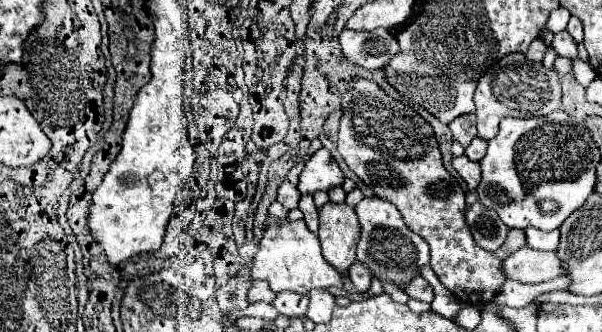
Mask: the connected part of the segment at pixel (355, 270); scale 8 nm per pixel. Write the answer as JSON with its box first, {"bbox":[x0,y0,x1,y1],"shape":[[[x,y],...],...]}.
{"bbox":[348,262,372,294],"shape":[[[360,262],[352,264],[352,268],[348,270],[348,278],[352,280],[352,286],[354,286],[360,294],[366,294],[366,292],[370,290],[370,284],[372,284],[370,270],[366,270],[364,266],[360,266]]]}

